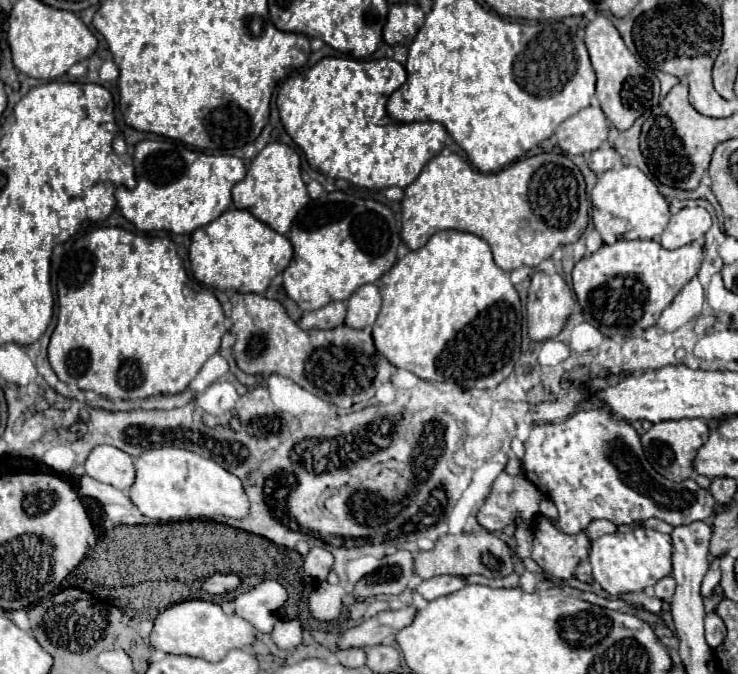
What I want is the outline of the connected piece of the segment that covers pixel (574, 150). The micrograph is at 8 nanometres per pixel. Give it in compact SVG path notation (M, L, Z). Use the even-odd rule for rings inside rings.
M593 95L589 107L565 119L557 129L557 145L571 155L583 155L599 149L607 141L607 117Z

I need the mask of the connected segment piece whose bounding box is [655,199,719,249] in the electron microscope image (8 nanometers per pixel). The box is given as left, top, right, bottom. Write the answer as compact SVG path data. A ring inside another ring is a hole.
M667 199L671 217L663 235L655 237L665 249L679 249L691 241L701 239L711 225L718 220L716 216L697 204L695 200Z

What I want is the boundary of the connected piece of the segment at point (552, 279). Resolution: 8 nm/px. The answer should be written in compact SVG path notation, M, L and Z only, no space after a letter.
M533 273L527 301L529 337L533 341L557 337L571 315L573 303L575 295L561 275Z

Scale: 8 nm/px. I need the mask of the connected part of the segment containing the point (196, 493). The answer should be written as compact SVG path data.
M161 447L145 451L141 457L137 457L135 465L137 477L127 495L145 517L163 523L219 517L247 519L249 503L241 479L219 467L219 463L213 459L181 447Z

